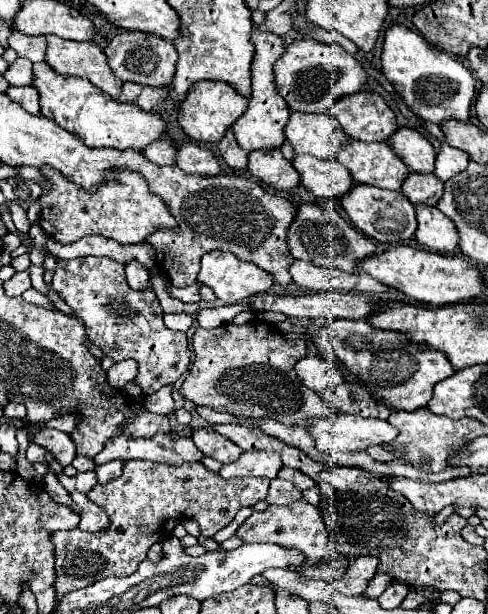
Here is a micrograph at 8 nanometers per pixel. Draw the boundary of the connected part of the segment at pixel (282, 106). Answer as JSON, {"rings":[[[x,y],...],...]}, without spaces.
{"rings":[[[256,32],[252,34],[252,44],[256,48],[254,60],[252,60],[252,96],[248,110],[232,124],[232,130],[236,134],[236,140],[240,146],[244,146],[248,152],[260,150],[260,148],[280,148],[284,142],[284,126],[290,116],[290,108],[286,100],[276,90],[274,82],[274,64],[282,58],[286,52],[286,46],[280,36],[268,34],[268,32]]]}

